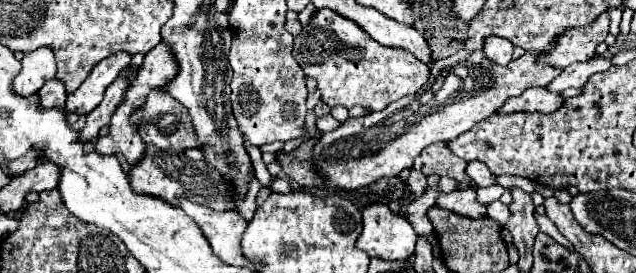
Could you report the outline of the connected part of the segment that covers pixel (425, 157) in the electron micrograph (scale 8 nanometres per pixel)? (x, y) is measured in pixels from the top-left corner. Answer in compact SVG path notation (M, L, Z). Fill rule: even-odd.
M445 142L427 146L419 154L419 158L415 158L415 162L413 162L413 170L421 170L425 176L437 174L437 176L447 176L447 178L457 180L457 190L473 188L465 168L467 168L467 162L463 158L455 156Z

